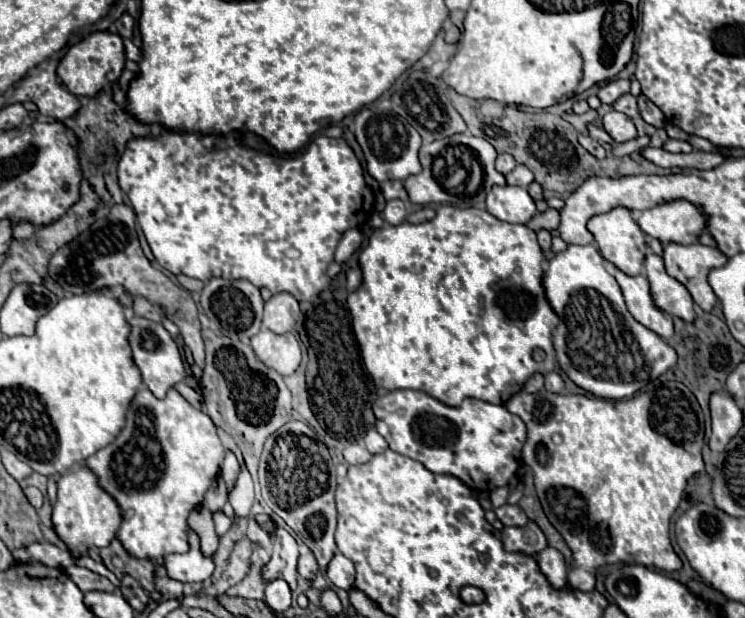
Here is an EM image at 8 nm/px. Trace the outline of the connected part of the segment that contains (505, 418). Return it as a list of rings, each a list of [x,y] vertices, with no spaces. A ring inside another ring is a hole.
[[[397,389],[379,397],[373,403],[373,413],[377,417],[375,427],[391,451],[423,463],[433,473],[455,475],[473,491],[493,491],[495,487],[507,485],[521,465],[521,447],[525,443],[527,429],[525,423],[517,415],[511,415],[503,405],[465,399],[461,407],[449,407],[423,391]]]

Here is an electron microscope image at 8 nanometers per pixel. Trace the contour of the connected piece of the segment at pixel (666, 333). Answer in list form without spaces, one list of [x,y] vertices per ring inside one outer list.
[[[607,263],[607,269],[617,279],[629,313],[647,329],[655,331],[659,337],[669,339],[673,335],[673,319],[669,313],[663,313],[659,307],[655,307],[651,293],[649,293],[649,281],[645,275],[625,275],[615,265]]]

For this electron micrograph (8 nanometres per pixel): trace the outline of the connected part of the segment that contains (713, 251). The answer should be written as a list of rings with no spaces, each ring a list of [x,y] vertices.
[[[667,243],[663,261],[667,273],[687,287],[693,301],[703,311],[711,311],[715,307],[717,295],[707,283],[707,275],[713,267],[723,267],[727,263],[727,257],[717,247],[707,247],[701,243]]]

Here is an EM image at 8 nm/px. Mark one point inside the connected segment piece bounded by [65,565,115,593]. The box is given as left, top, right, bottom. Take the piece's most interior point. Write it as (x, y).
(86, 580)

